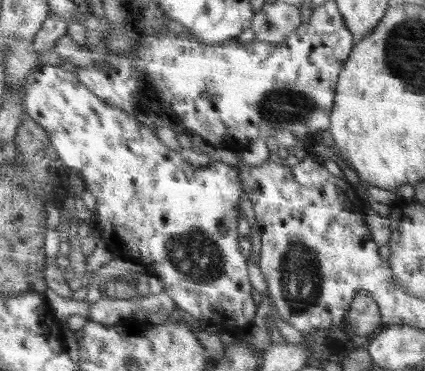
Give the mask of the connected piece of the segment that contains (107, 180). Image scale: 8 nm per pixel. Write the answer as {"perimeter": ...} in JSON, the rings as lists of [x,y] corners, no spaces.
{"perimeter":[[[43,64],[30,75],[26,82],[27,95],[25,97],[26,112],[29,117],[34,119],[36,123],[44,126],[51,134],[51,139],[54,145],[59,149],[59,155],[63,162],[71,169],[77,172],[83,179],[86,190],[97,197],[97,212],[96,219],[100,220],[103,230],[103,242],[108,247],[116,258],[130,261],[134,264],[139,264],[142,267],[149,269],[149,273],[156,276],[164,284],[164,291],[167,291],[170,298],[175,302],[180,313],[191,319],[192,322],[206,320],[210,324],[222,324],[226,328],[233,330],[236,328],[250,327],[256,314],[256,304],[252,300],[252,286],[248,282],[248,274],[246,274],[246,258],[240,254],[238,248],[238,214],[240,214],[240,194],[244,192],[242,179],[240,179],[239,168],[233,165],[228,165],[219,160],[214,160],[204,167],[194,166],[182,158],[176,151],[170,148],[164,148],[164,144],[156,138],[156,134],[144,126],[138,124],[136,118],[132,118],[134,114],[122,110],[118,106],[114,106],[106,102],[103,97],[92,92],[88,85],[84,84],[77,75],[76,70],[68,71],[66,68],[61,68],[56,65]]]}

